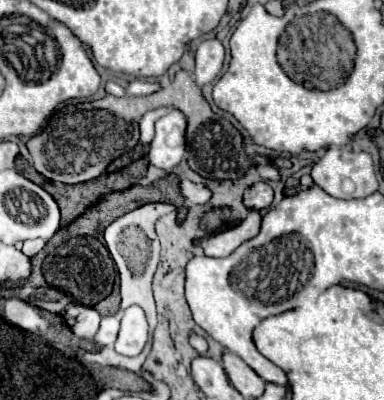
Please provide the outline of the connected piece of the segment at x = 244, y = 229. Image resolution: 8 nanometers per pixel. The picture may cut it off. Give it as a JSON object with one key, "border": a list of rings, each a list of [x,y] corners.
{"border":[[[250,210],[246,220],[242,220],[238,226],[228,228],[224,232],[210,234],[208,238],[204,238],[200,242],[202,248],[204,248],[204,254],[212,256],[212,258],[222,258],[222,256],[232,254],[242,242],[246,242],[246,240],[250,240],[250,238],[254,238],[258,234],[260,220],[262,220],[260,212]]]}

